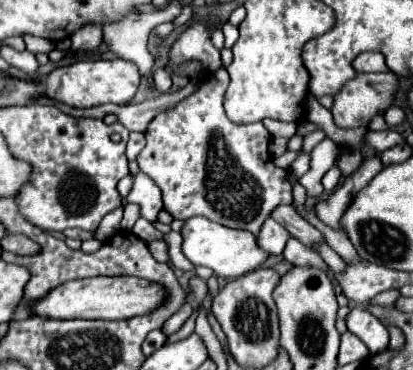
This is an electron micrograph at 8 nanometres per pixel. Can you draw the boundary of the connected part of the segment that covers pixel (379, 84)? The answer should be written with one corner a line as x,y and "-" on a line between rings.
359,73
335,97
331,107
335,125
365,127
371,117
393,105
397,79
393,73

